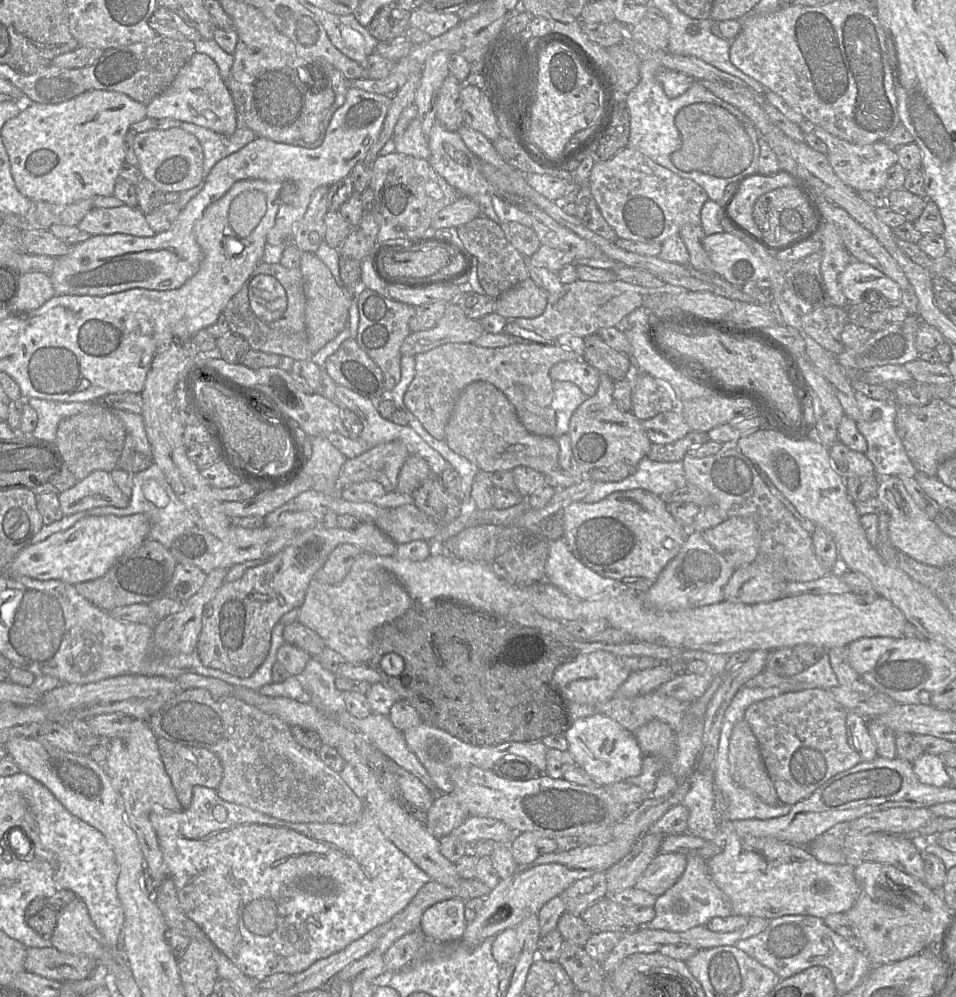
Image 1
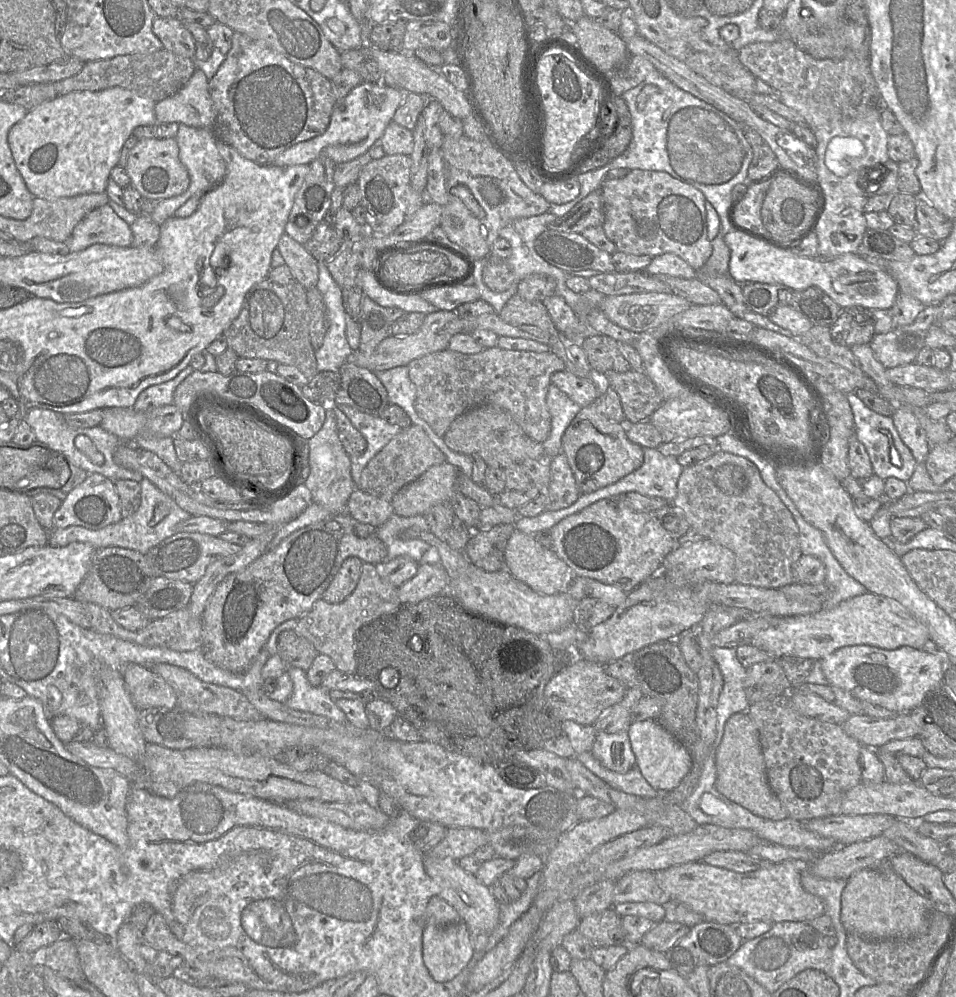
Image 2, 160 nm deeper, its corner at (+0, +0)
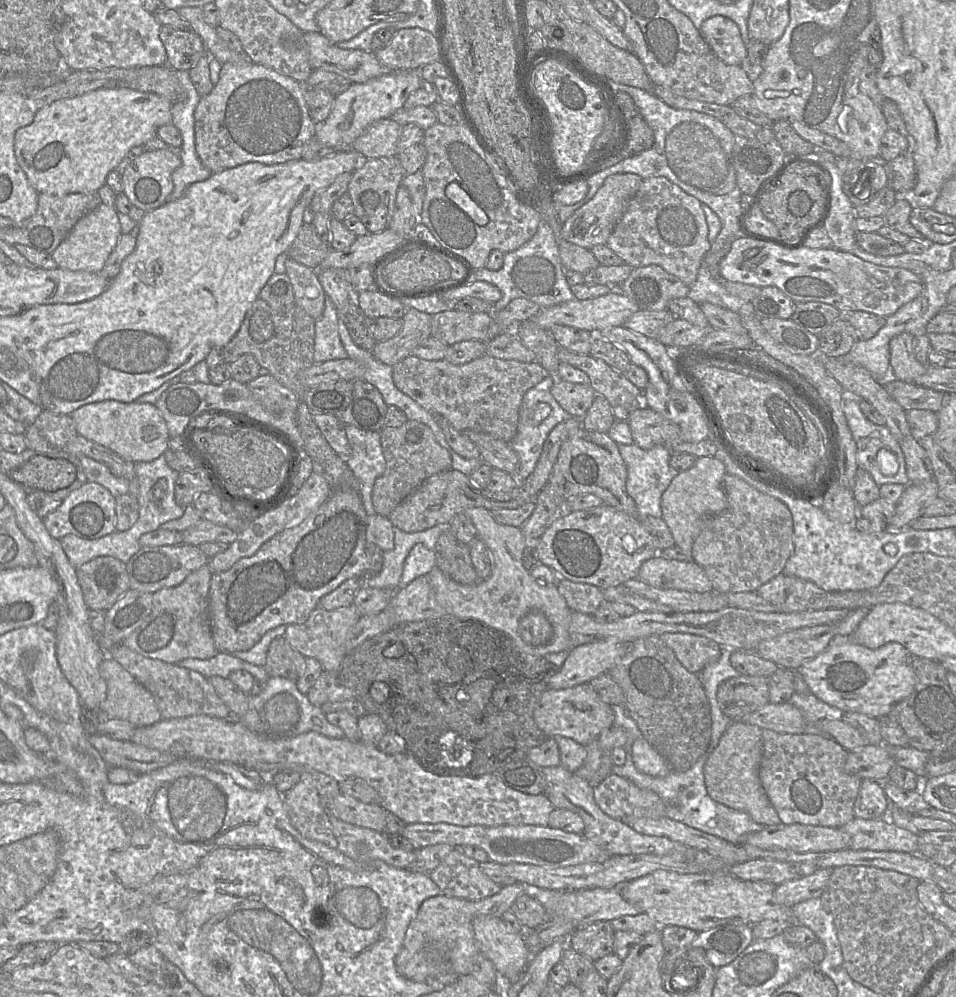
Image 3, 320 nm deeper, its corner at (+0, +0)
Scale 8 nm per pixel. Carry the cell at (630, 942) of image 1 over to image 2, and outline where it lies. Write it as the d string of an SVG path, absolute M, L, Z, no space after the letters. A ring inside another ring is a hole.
M661 921L641 938L639 944L660 952L667 952L683 938L690 928L679 922Z

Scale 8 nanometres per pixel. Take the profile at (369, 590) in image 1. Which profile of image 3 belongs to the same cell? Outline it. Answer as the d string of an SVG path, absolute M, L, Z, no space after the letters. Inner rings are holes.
M354 604L335 610L325 610L318 605L303 624L287 625L283 637L306 658L317 659L322 664L323 671L338 674L346 655L349 632L360 618Z

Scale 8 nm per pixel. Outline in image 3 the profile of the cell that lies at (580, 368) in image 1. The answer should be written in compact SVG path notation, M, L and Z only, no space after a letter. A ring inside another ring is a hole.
M556 379L551 393L557 403L575 418L582 419L597 395L591 384L575 384Z

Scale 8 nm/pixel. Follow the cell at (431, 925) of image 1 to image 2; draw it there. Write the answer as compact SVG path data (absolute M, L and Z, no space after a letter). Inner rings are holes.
M463 921L455 924L425 925L423 961L435 981L452 980L471 961L474 948L470 933Z

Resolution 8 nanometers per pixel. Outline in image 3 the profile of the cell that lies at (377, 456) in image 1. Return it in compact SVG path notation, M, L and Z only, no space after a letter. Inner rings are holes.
M408 419L400 427L383 428L380 431L380 441L386 469L375 480L372 489L373 507L379 515L389 517L427 478L452 468L450 452L437 442L431 428L420 421Z

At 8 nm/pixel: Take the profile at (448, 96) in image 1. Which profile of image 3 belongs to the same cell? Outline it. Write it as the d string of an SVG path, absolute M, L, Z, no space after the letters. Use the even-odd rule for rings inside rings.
M414 124L403 126L395 156L399 159L405 175L414 174L425 164L427 151L424 146L424 131Z

